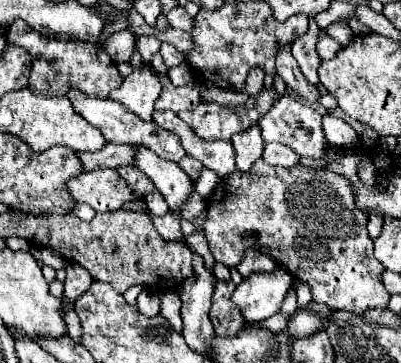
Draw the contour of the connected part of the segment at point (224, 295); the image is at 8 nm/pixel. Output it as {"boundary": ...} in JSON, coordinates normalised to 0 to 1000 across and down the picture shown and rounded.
{"boundary":[[[541,777],[536,793],[536,837],[526,848],[526,887],[536,904],[536,920],[546,926],[586,926],[591,909],[606,898],[606,865],[596,865],[596,848],[576,832],[576,810],[586,804],[586,782]]]}

